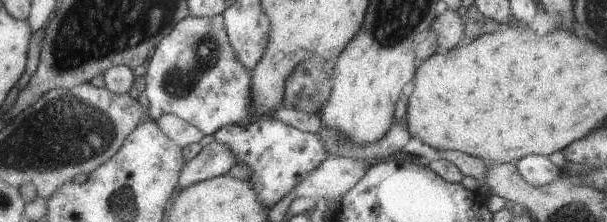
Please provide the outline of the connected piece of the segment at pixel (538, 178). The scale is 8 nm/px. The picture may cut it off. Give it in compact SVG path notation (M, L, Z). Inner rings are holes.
M540 155L523 156L514 166L522 181L532 187L546 186L562 176L560 169L551 164L547 157Z

